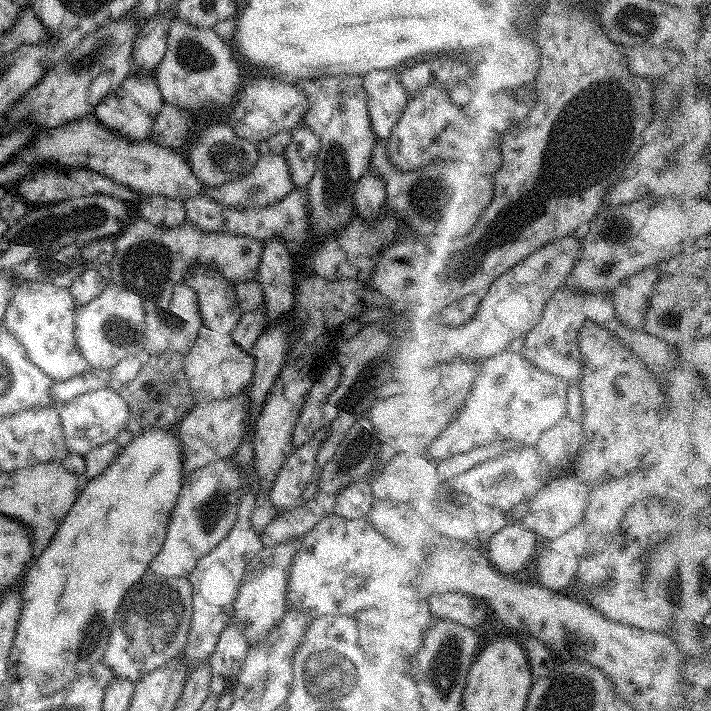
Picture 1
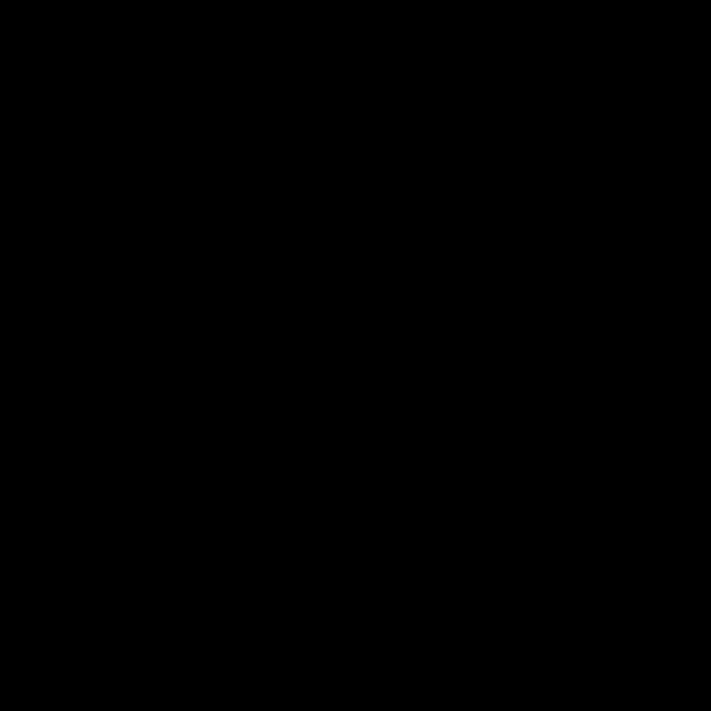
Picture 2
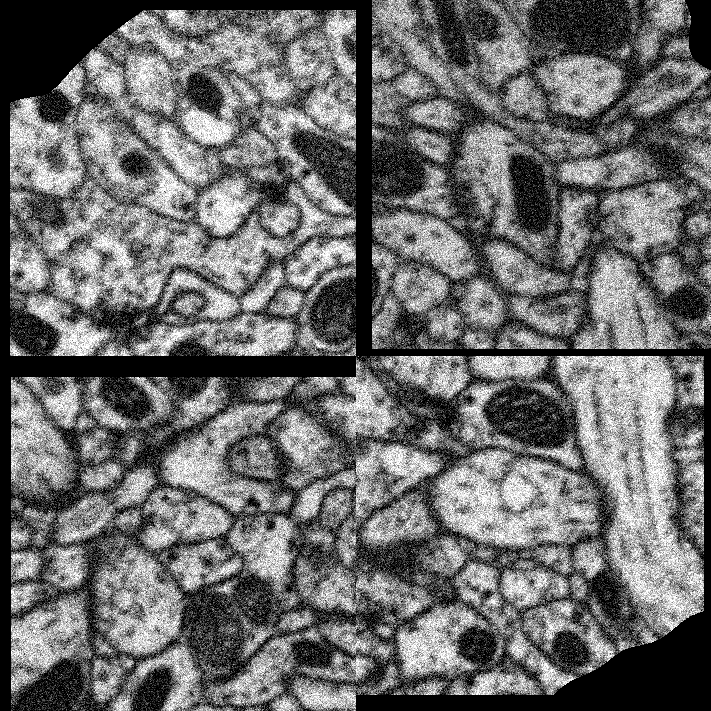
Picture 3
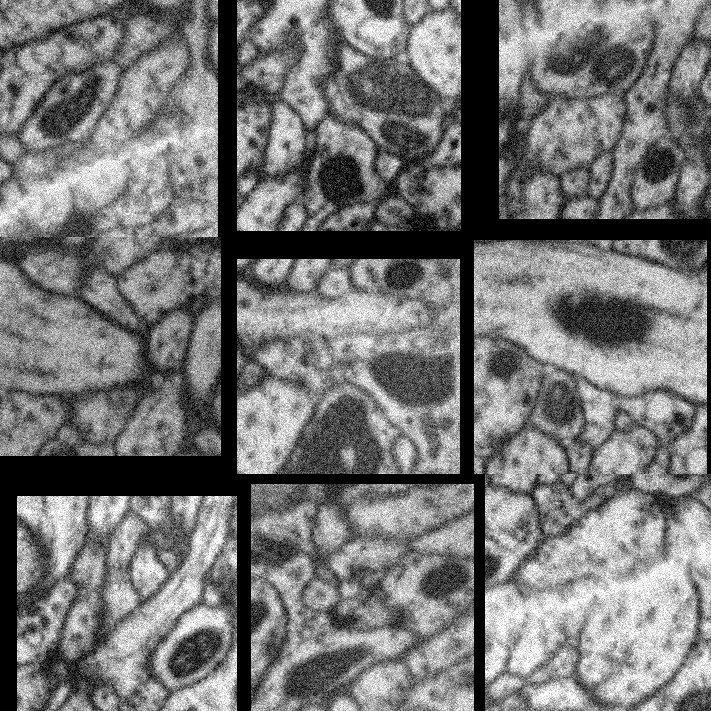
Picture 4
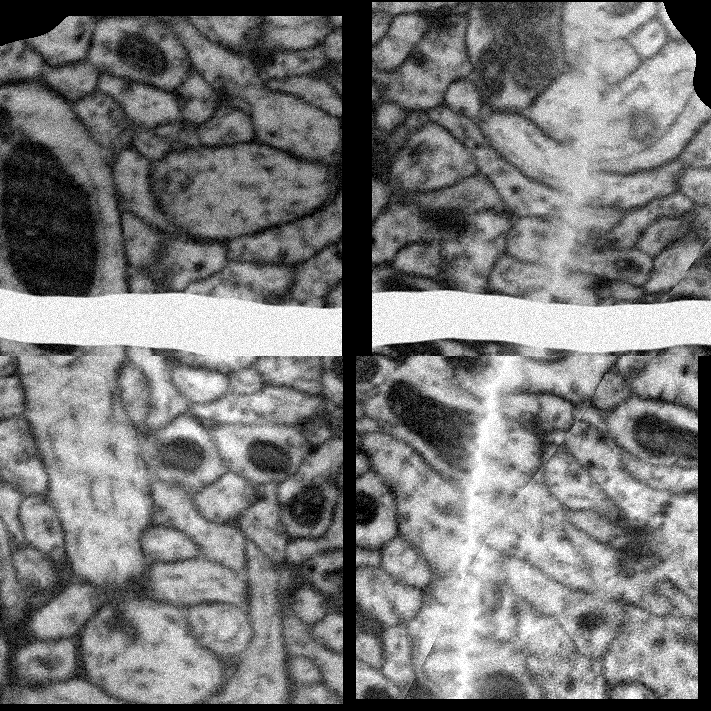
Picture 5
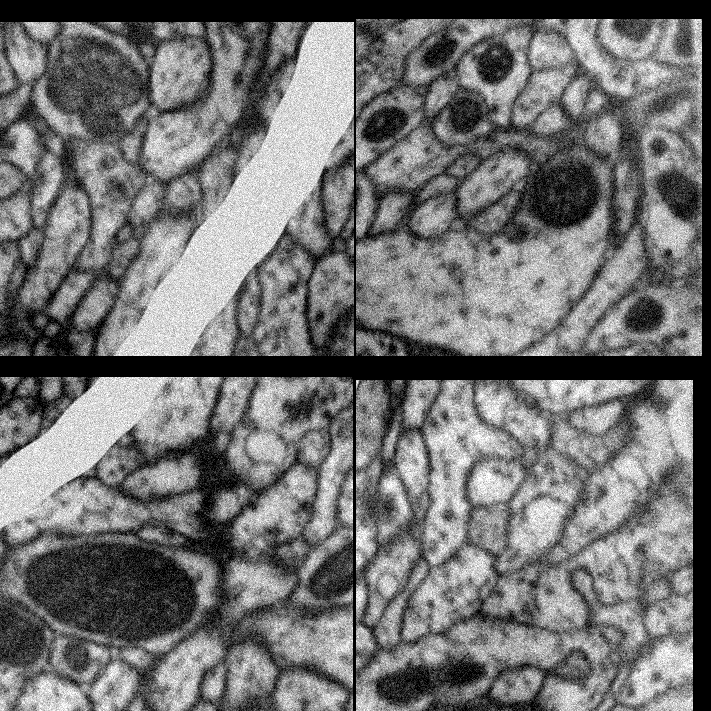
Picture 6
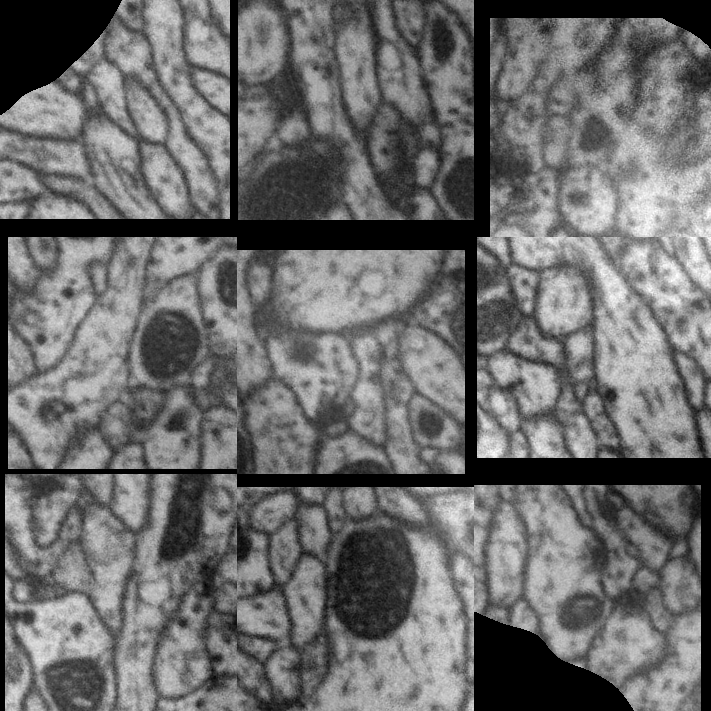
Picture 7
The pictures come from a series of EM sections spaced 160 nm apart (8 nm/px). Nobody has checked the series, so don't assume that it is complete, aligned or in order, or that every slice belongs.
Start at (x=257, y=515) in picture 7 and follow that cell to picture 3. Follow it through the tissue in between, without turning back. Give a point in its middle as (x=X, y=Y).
(x=278, y=214)

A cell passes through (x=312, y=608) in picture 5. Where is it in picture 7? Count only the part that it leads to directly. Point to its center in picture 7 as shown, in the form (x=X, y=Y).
(x=316, y=534)

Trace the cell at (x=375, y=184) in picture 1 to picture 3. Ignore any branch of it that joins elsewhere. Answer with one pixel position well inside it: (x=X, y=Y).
(x=341, y=308)

